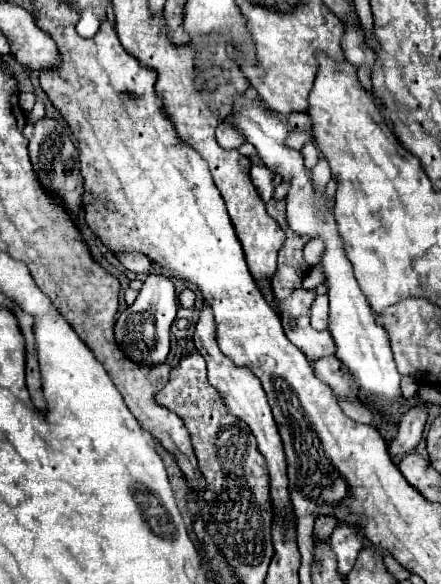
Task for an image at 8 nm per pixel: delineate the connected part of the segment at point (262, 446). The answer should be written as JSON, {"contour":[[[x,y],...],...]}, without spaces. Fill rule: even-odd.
{"contour":[[[204,306],[204,310],[200,312],[200,320],[196,324],[194,330],[194,344],[198,348],[198,352],[204,356],[206,364],[208,364],[208,382],[220,392],[226,408],[240,420],[244,420],[252,434],[256,436],[258,442],[258,452],[264,456],[266,466],[268,466],[268,476],[270,476],[270,498],[272,498],[272,506],[278,514],[282,514],[286,520],[286,524],[290,524],[294,520],[292,516],[292,502],[290,502],[290,492],[288,492],[288,476],[286,476],[286,456],[284,456],[284,448],[282,448],[282,440],[278,434],[278,426],[272,418],[266,394],[262,390],[260,380],[248,372],[246,368],[236,368],[218,348],[216,344],[216,328],[212,322],[212,312],[208,312],[208,306]]]}

